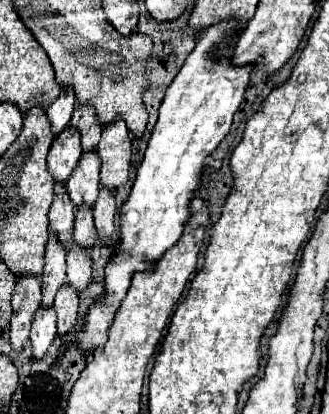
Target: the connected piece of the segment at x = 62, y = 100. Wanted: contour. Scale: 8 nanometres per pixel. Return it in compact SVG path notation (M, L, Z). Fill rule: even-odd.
M63 86L59 98L47 108L47 116L51 120L51 128L55 134L59 134L71 120L73 114L73 106L75 106L75 94L71 86Z

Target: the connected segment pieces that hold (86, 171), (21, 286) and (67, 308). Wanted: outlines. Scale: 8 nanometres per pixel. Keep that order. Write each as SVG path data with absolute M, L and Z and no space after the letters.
M83 152L67 180L67 192L75 204L93 204L100 184L101 162L97 152Z
M19 276L13 290L13 316L9 322L13 350L23 350L29 340L33 314L39 310L41 302L41 282L35 276Z
M63 284L55 296L53 308L57 310L57 332L67 334L73 330L77 322L77 306L79 306L79 296L77 290L73 290L69 284Z

